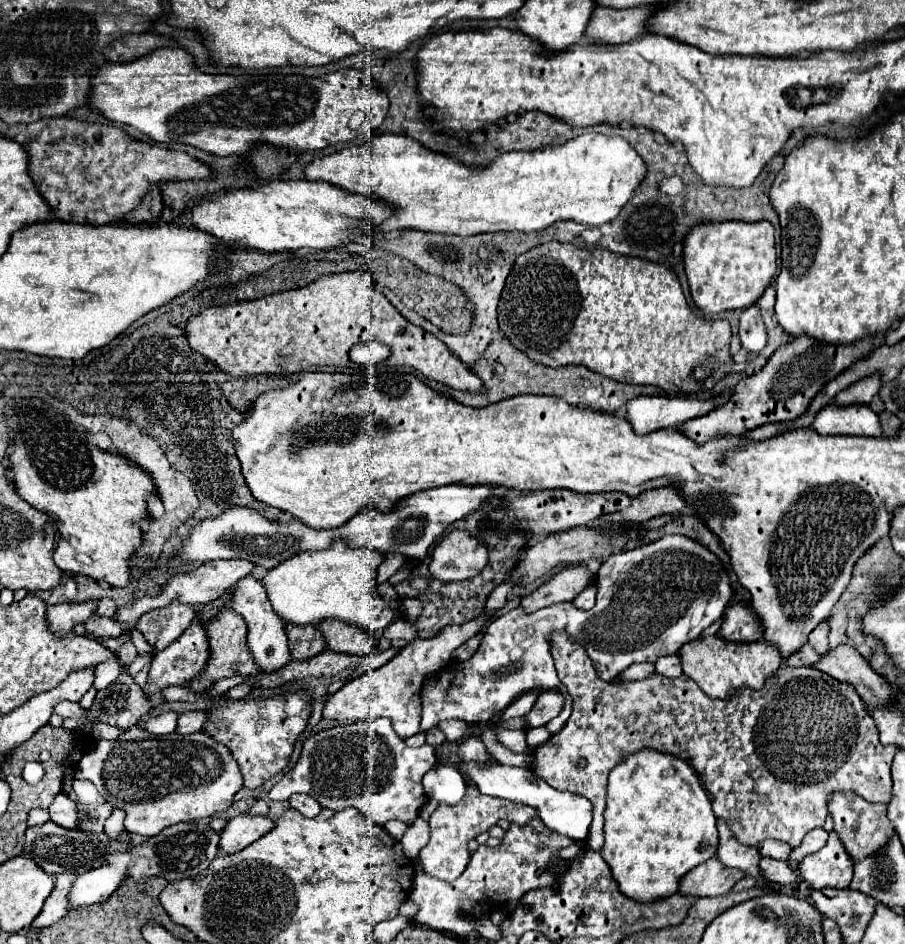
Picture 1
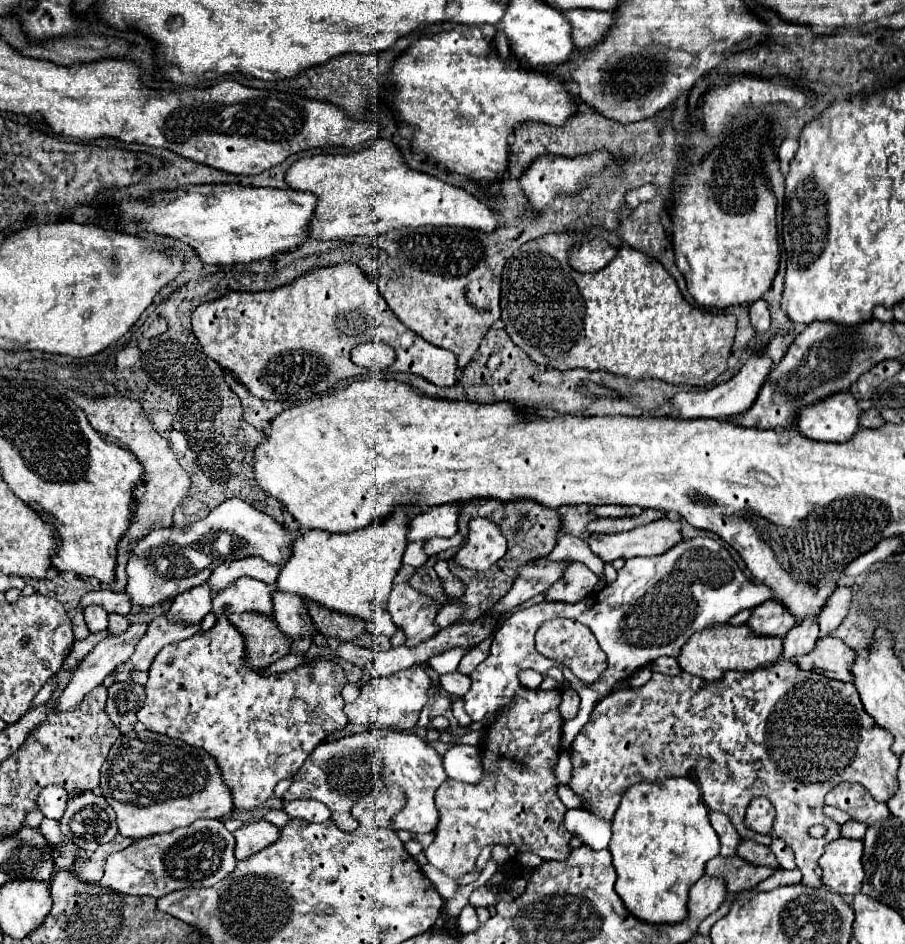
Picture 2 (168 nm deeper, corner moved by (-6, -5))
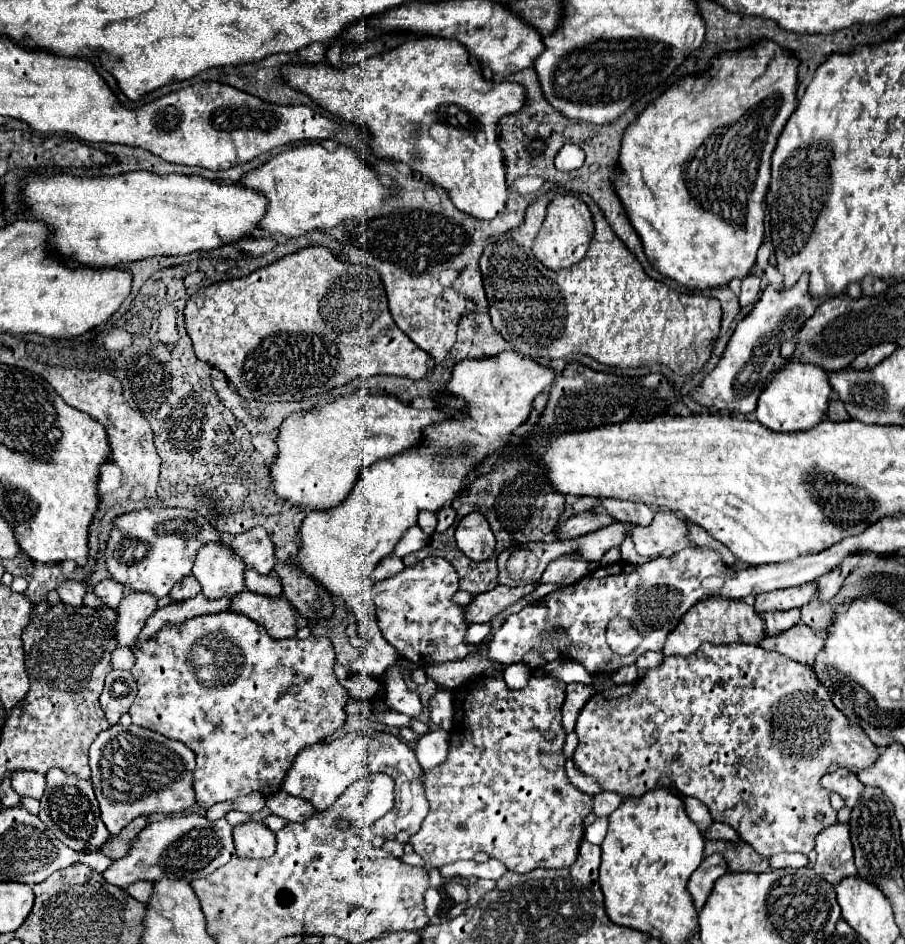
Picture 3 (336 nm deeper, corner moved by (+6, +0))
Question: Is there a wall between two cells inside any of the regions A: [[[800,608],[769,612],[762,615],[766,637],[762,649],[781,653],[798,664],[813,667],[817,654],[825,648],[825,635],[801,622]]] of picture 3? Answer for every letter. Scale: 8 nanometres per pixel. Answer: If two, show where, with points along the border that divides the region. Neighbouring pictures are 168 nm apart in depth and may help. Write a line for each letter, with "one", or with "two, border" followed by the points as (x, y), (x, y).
A: two, border (800, 622), (774, 635), (766, 634)

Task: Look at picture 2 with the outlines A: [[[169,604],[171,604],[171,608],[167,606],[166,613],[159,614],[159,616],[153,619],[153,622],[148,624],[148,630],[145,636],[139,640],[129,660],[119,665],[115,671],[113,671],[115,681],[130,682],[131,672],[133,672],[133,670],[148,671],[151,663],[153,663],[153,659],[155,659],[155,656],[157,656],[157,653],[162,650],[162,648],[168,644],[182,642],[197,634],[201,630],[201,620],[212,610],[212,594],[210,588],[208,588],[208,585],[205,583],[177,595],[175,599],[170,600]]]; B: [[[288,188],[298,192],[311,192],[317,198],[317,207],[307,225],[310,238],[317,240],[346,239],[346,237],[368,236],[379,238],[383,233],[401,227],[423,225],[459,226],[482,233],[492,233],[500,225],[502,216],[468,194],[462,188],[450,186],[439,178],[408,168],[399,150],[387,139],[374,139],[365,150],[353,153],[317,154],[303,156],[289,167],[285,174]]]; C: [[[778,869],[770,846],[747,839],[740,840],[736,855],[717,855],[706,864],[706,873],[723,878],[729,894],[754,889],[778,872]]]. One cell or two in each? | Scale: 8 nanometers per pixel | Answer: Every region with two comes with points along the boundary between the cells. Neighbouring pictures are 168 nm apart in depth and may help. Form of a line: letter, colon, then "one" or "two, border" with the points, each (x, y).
A: two, border (166, 613), (165, 616), (173, 622), (179, 621), (183, 624), (200, 623)
B: one
C: two, border (736, 855), (754, 865), (771, 865), (777, 869)

